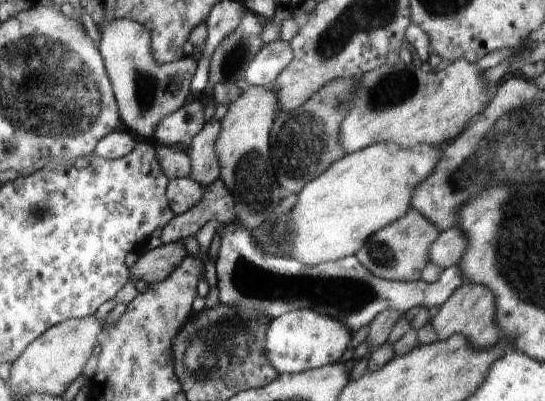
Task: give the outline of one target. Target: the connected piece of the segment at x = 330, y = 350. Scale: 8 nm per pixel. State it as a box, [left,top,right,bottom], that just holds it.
[265,308,352,373]

